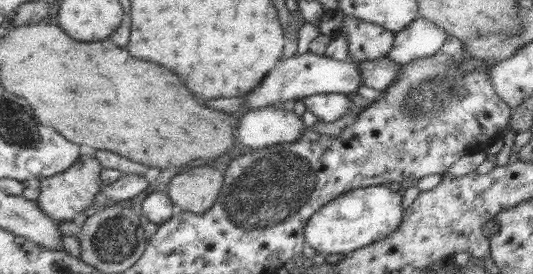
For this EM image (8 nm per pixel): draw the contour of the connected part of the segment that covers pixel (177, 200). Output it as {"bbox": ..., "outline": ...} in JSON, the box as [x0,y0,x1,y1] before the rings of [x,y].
{"bbox":[166,166,224,213],"outline":[[[200,166],[178,173],[166,191],[177,210],[203,213],[217,203],[224,187],[222,172],[212,166]]]}

